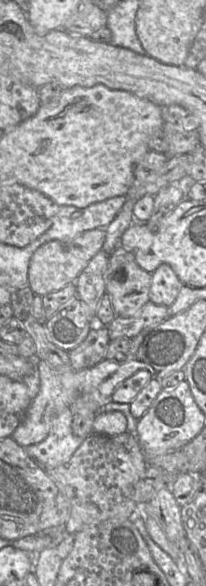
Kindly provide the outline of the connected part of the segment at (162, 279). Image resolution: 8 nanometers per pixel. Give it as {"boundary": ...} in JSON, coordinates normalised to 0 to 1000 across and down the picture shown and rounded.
{"boundary":[[[782,451],[733,468],[728,515],[825,524],[874,497],[874,478],[816,451]]]}

